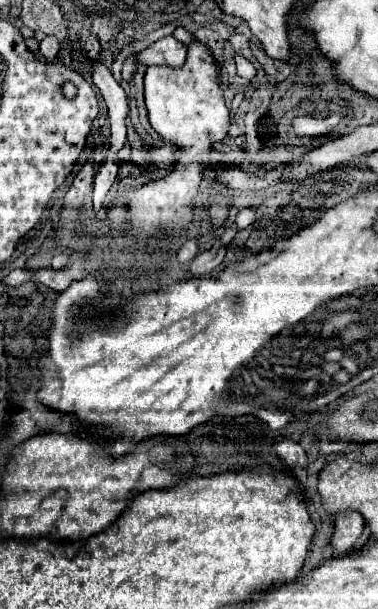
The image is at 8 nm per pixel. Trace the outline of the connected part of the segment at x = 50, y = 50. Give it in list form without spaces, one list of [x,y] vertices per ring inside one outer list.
[[[45,37],[41,43],[39,43],[39,53],[41,57],[45,59],[55,59],[57,53],[59,53],[59,41],[55,37]]]

